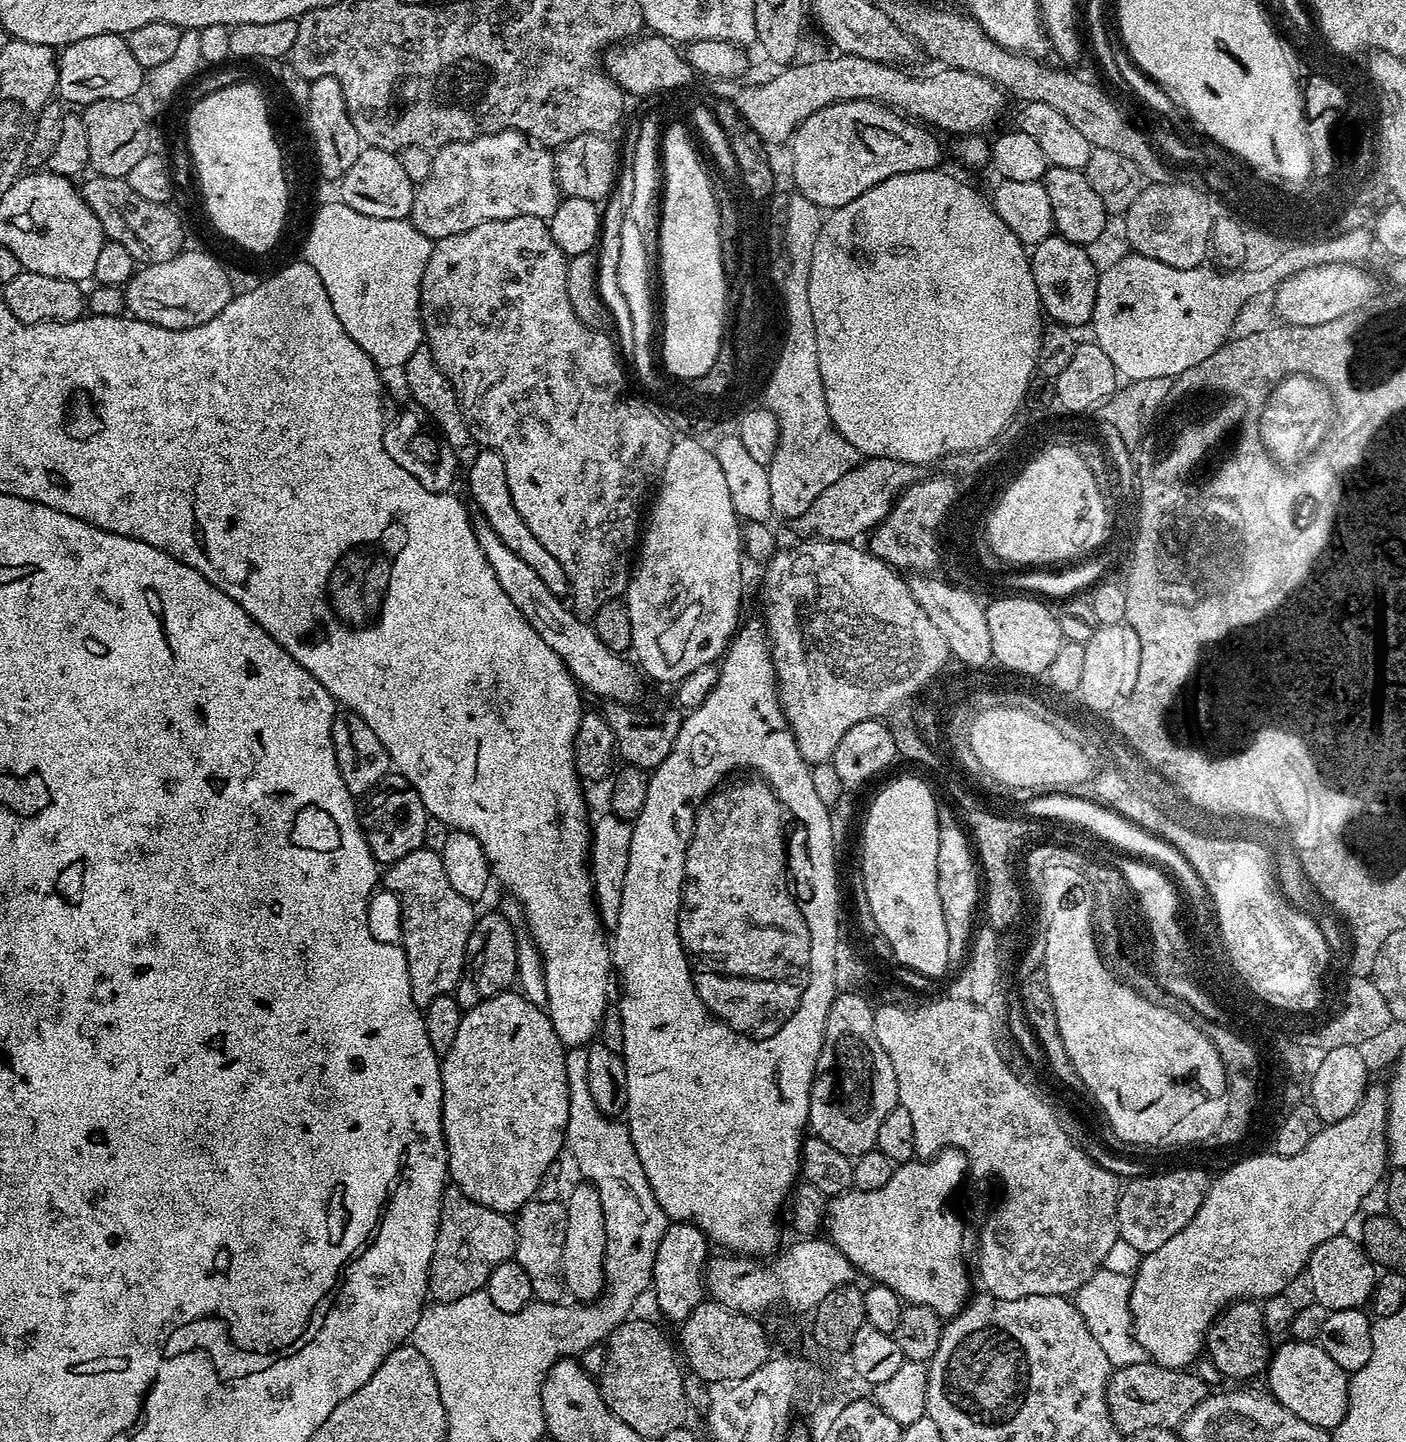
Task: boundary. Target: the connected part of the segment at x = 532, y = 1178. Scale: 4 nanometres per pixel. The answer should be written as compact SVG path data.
M516 990L499 992L496 996L478 1002L478 1006L467 1009L460 1017L458 1035L454 1038L454 1046L442 1057L440 1077L444 1091L444 1144L448 1148L448 1175L451 1183L466 1194L474 1202L486 1206L495 1212L515 1214L526 1201L535 1197L538 1182L542 1182L542 1174L551 1164L557 1163L556 1155L566 1148L568 1119L570 1118L570 1098L568 1097L568 1079L566 1079L566 1045L558 1038L554 1026L550 1022L547 1011L541 1005L530 1002Z

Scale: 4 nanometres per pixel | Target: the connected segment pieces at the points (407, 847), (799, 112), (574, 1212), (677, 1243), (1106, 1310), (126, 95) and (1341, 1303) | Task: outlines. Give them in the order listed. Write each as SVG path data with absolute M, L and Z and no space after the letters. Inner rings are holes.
M399 774L383 776L369 792L365 792L358 804L360 828L370 846L370 854L377 865L387 866L406 858L414 850L424 847L428 811L422 798L412 788L412 783Z
M843 54L833 57L833 60L812 60L809 64L793 63L777 71L777 76L770 77L764 85L754 85L744 96L744 116L751 120L768 118L770 125L782 126L786 134L791 134L810 114L827 104L872 100L941 133L984 134L1004 112L1006 94L1003 90L978 74L970 74L970 70L941 67L936 70L940 72L929 76L911 76L900 69L903 67L882 60Z
M587 1182L566 1196L566 1242L564 1243L564 1287L569 1297L580 1302L592 1302L604 1290L604 1251L606 1250L606 1226L602 1214L602 1202L596 1187Z
M672 1222L658 1242L658 1254L654 1258L651 1295L656 1295L656 1308L668 1320L683 1322L705 1299L704 1265L710 1259L710 1241L700 1229L687 1222Z
M1099 1268L1074 1296L1074 1303L1087 1330L1097 1340L1098 1346L1105 1351L1107 1360L1116 1368L1141 1364L1147 1359L1147 1352L1132 1335L1129 1314L1129 1295L1131 1293L1131 1277Z
M94 34L94 38L82 38L68 44L59 53L56 69L58 96L65 105L87 106L103 100L130 100L139 97L140 87L143 89L146 84L146 69L138 66L127 39L118 34Z
M1341 1234L1322 1242L1314 1254L1310 1254L1306 1269L1306 1280L1312 1287L1311 1299L1326 1309L1337 1312L1367 1305L1372 1299L1372 1291L1378 1275L1377 1265L1364 1253L1364 1245L1359 1239Z

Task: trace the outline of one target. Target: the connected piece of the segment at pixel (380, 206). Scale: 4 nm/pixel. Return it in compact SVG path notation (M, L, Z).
M361 147L358 162L346 170L344 179L339 181L338 188L343 203L350 205L358 214L366 214L370 218L386 218L387 220L408 220L412 214L416 188L402 168L399 155L381 148Z

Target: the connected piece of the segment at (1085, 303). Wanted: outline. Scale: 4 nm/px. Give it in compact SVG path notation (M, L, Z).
M1053 234L1034 245L1030 252L1030 259L1034 282L1038 286L1038 294L1040 295L1040 307L1046 313L1047 319L1058 324L1064 324L1066 327L1072 327L1075 330L1080 330L1083 324L1084 327L1091 325L1098 273L1090 262L1087 247L1070 242L1058 234Z

